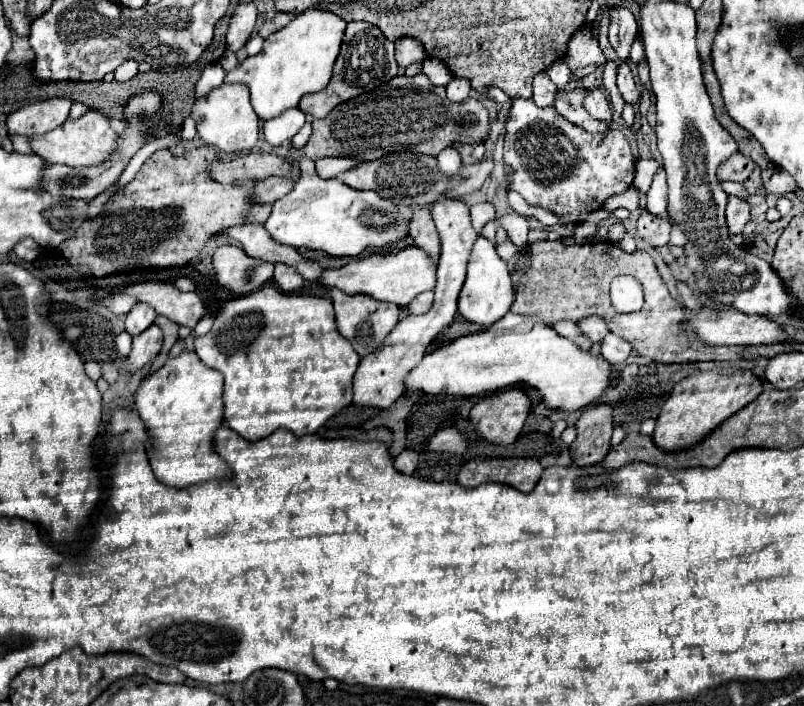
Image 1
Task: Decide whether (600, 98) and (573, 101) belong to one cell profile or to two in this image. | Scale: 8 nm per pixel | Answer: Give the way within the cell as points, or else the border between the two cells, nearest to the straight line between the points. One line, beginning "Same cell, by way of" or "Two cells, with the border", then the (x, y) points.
Two cells, with the border (589, 92), (583, 101), (585, 109), (591, 117), (610, 124)

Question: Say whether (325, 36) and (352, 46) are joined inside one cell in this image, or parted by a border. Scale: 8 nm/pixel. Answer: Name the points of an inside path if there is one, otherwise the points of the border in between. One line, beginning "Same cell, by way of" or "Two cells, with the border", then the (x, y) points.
Two cells, with the border (298, 107), (303, 95), (320, 91), (329, 84), (330, 74), (332, 74), (334, 62), (337, 60), (337, 55), (341, 48), (346, 22)

